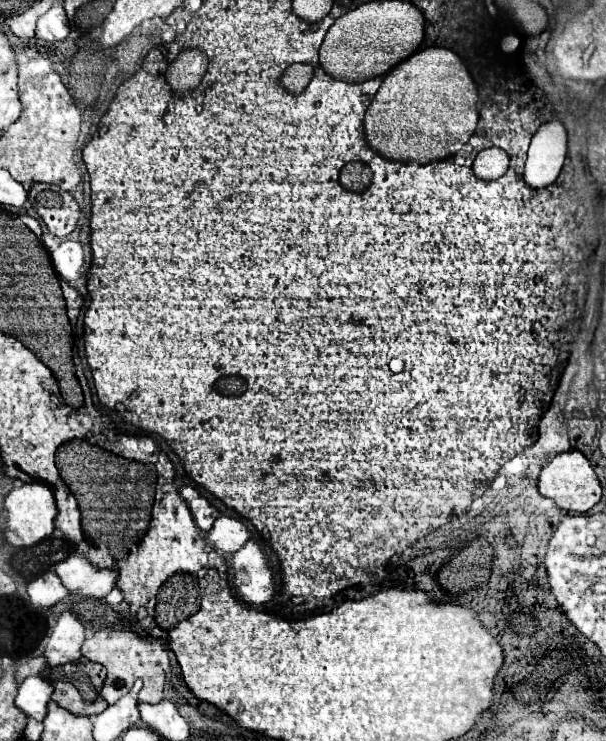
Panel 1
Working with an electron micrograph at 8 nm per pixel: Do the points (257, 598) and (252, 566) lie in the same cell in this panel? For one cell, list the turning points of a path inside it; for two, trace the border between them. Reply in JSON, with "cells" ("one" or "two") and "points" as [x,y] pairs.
{"cells":"one","points":[[254,582]]}

